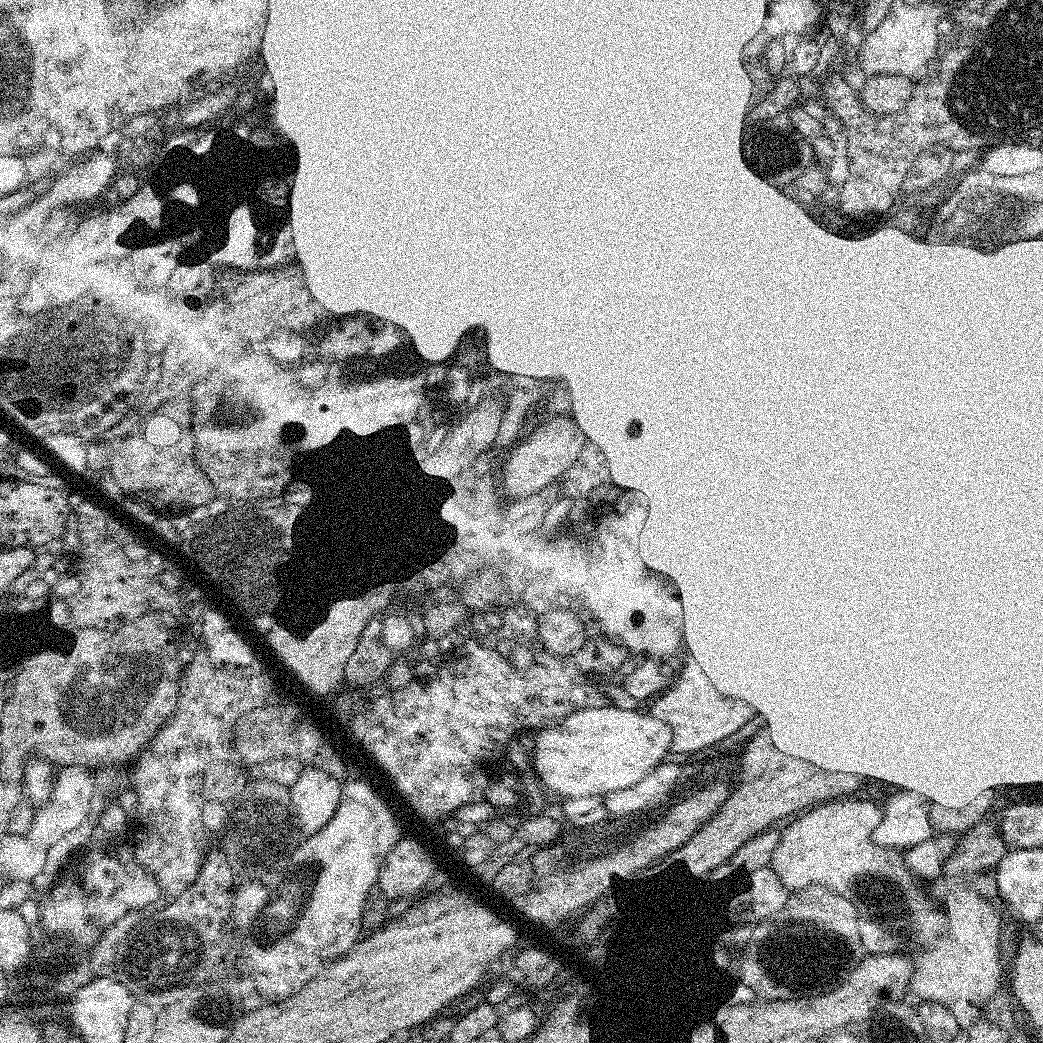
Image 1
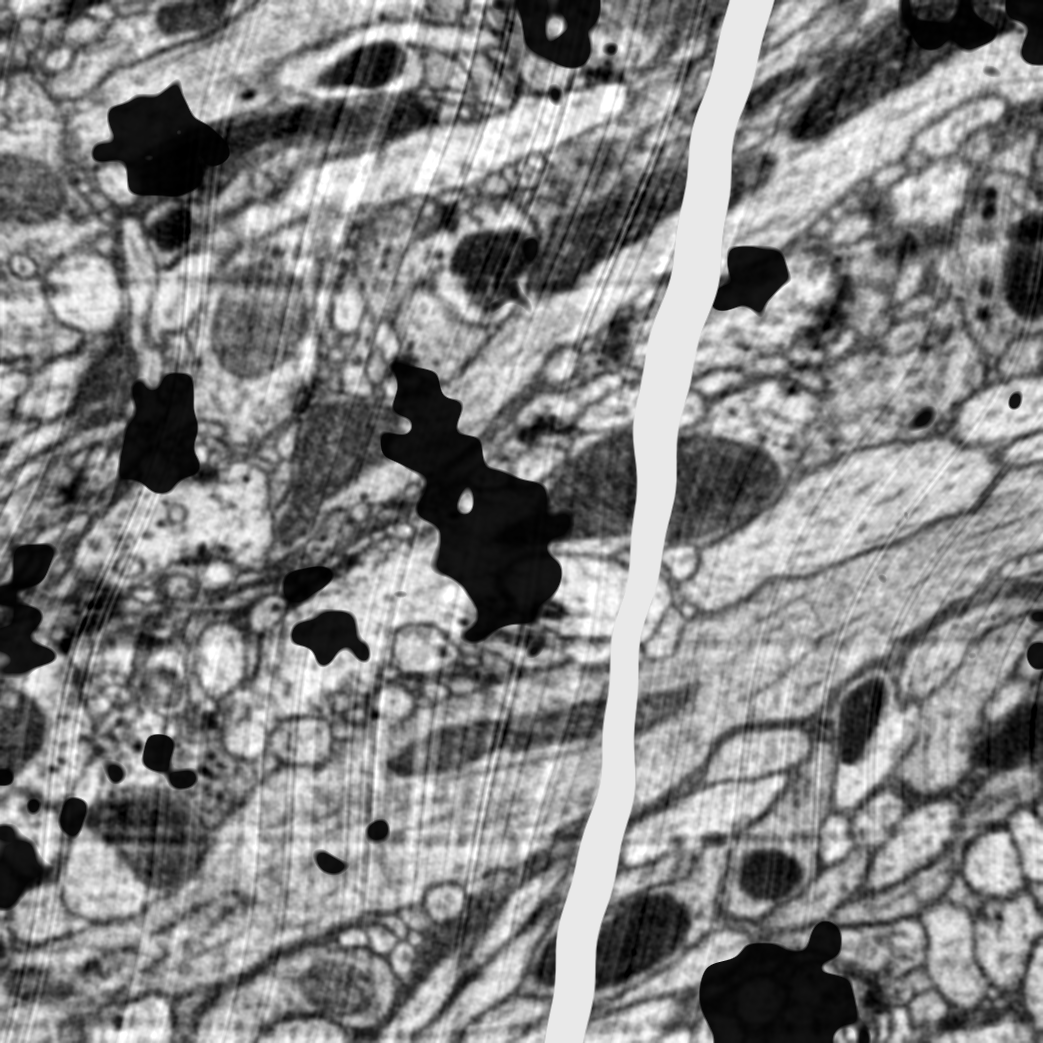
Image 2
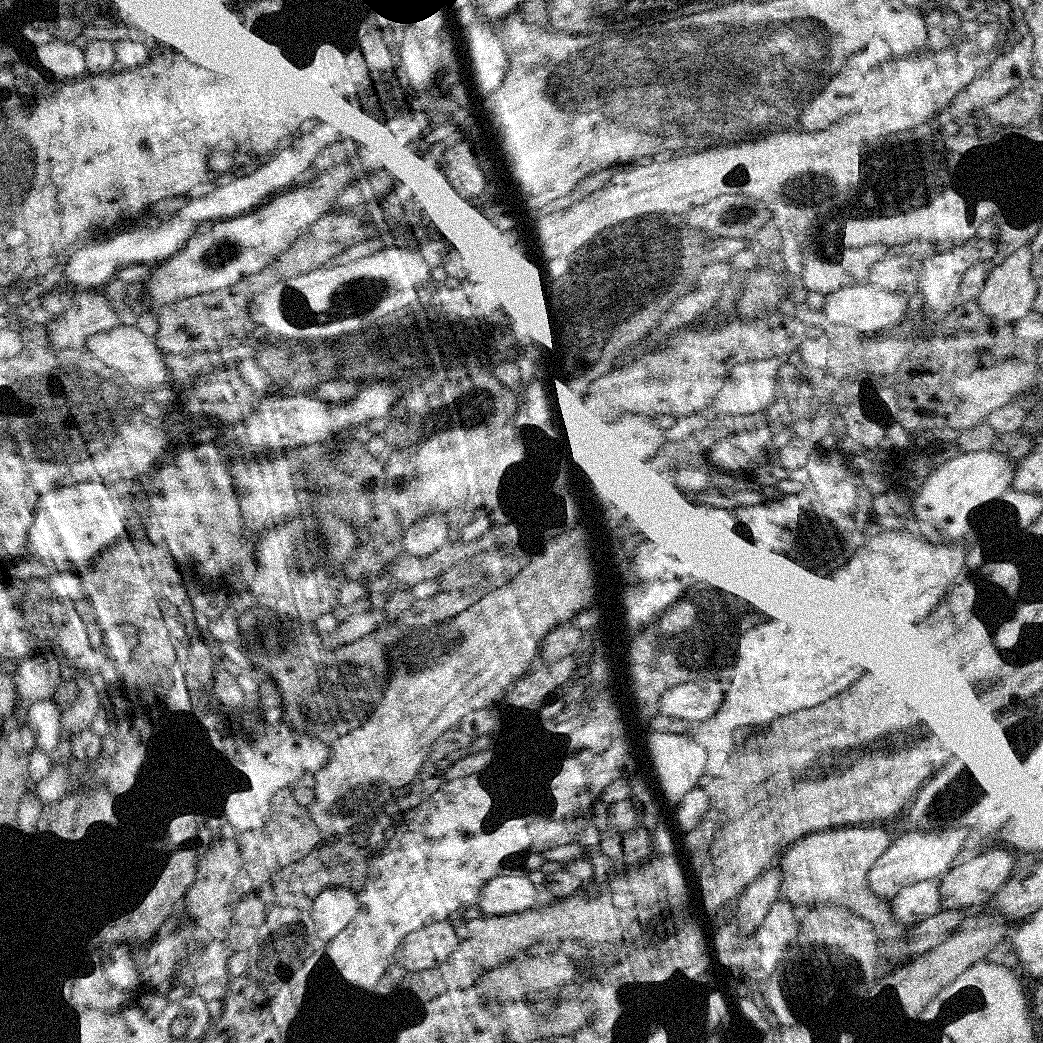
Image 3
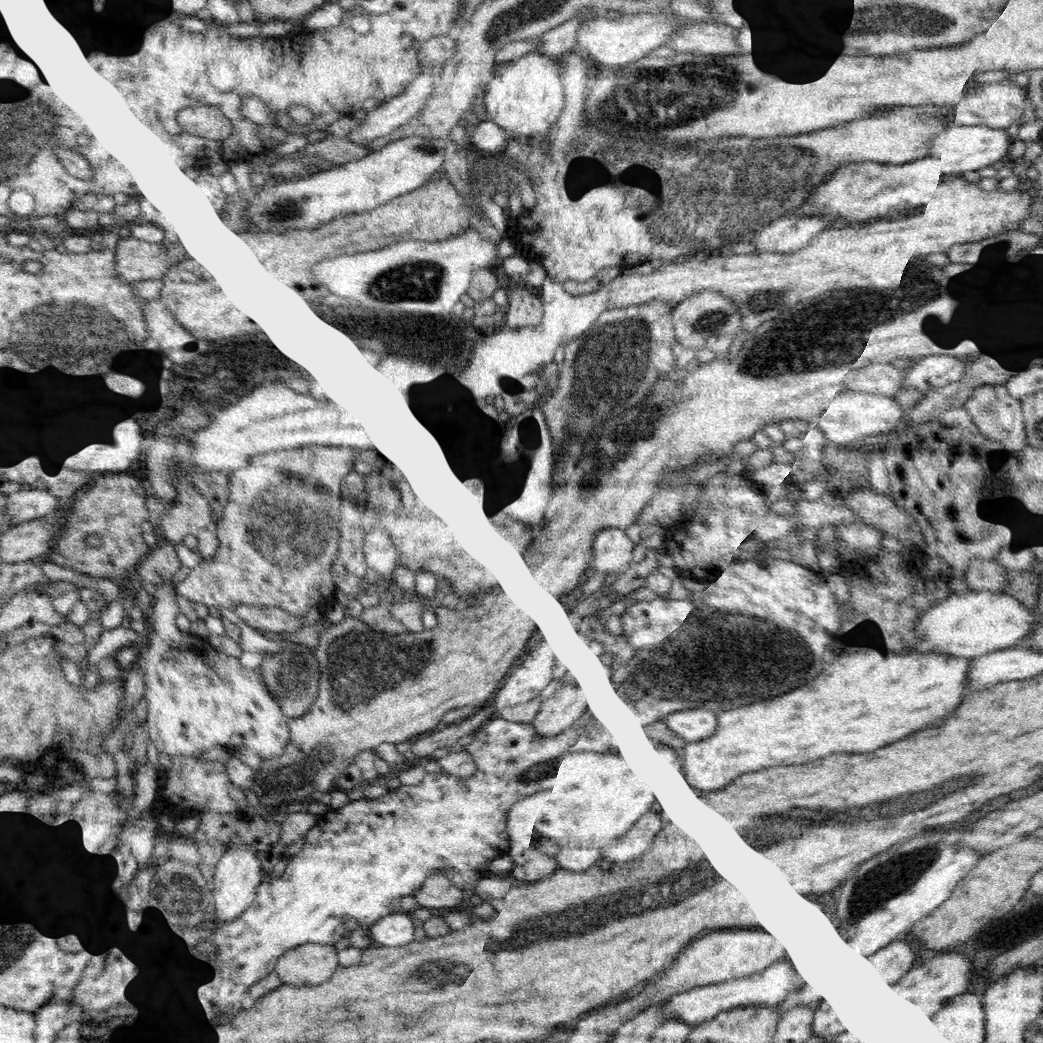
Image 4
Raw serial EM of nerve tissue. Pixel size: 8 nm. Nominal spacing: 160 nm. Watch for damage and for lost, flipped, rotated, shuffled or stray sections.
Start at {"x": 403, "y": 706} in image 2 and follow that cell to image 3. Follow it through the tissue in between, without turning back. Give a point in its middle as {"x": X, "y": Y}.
{"x": 505, "y": 895}

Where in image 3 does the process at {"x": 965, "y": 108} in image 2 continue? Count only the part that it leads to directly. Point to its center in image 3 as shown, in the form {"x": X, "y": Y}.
{"x": 899, "y": 275}

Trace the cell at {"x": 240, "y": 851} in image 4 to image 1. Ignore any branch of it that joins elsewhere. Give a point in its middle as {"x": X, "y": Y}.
{"x": 316, "y": 799}

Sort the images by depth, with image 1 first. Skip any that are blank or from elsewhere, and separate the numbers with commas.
1, 3, 4, 2

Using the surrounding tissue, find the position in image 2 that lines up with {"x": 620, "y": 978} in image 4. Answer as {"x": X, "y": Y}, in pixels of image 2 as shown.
{"x": 656, "y": 784}

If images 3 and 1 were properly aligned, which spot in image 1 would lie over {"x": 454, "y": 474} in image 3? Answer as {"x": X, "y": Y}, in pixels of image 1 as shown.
{"x": 383, "y": 407}

